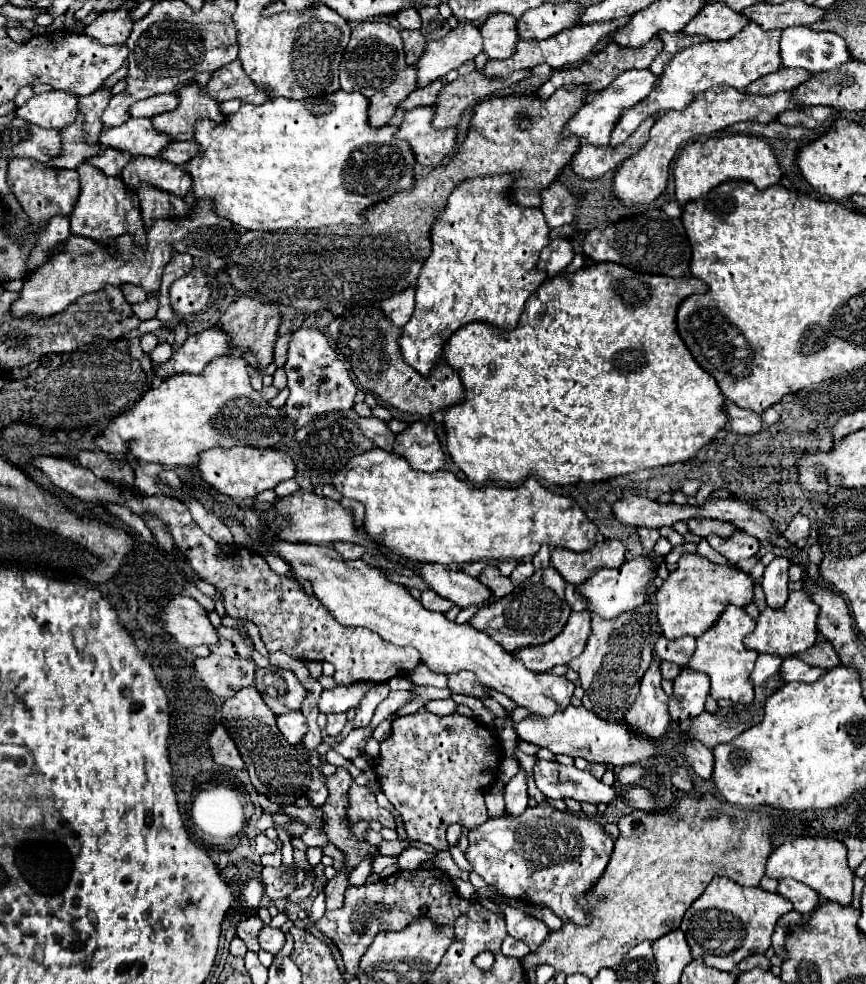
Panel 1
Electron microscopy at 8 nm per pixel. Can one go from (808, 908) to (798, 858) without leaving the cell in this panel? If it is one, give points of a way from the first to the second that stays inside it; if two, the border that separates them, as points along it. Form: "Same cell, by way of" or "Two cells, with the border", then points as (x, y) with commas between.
Two cells, with the border (779, 881), (791, 878), (792, 880), (803, 882), (806, 886), (810, 886), (812, 890), (815, 890), (823, 900)

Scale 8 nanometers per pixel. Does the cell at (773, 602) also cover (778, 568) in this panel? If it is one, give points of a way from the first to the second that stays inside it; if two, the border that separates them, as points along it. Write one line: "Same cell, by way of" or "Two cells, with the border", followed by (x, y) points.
Same cell, by way of (772, 585)

